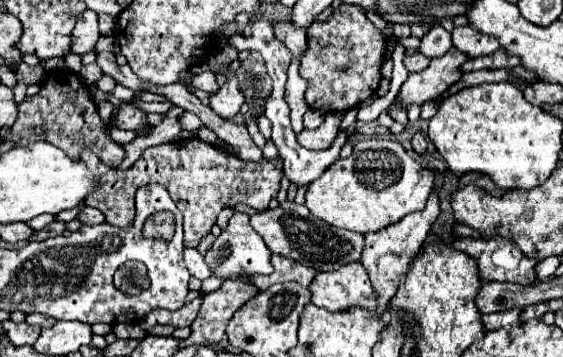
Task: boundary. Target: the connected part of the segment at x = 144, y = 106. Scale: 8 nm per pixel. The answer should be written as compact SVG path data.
M130 99L128 103L136 103L142 111L148 111L148 113L166 113L170 107L172 107L172 103L144 103L144 101L140 101L140 99Z

